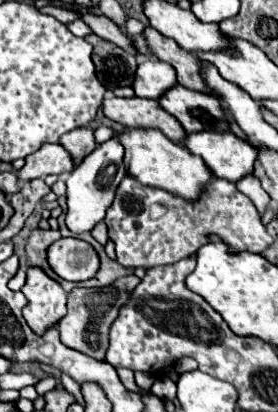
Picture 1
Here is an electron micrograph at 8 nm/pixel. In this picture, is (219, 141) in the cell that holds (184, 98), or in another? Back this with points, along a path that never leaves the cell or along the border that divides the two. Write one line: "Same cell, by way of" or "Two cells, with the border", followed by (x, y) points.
Two cells, with the border (186, 133), (202, 132), (205, 130), (210, 130), (213, 132), (230, 131)

